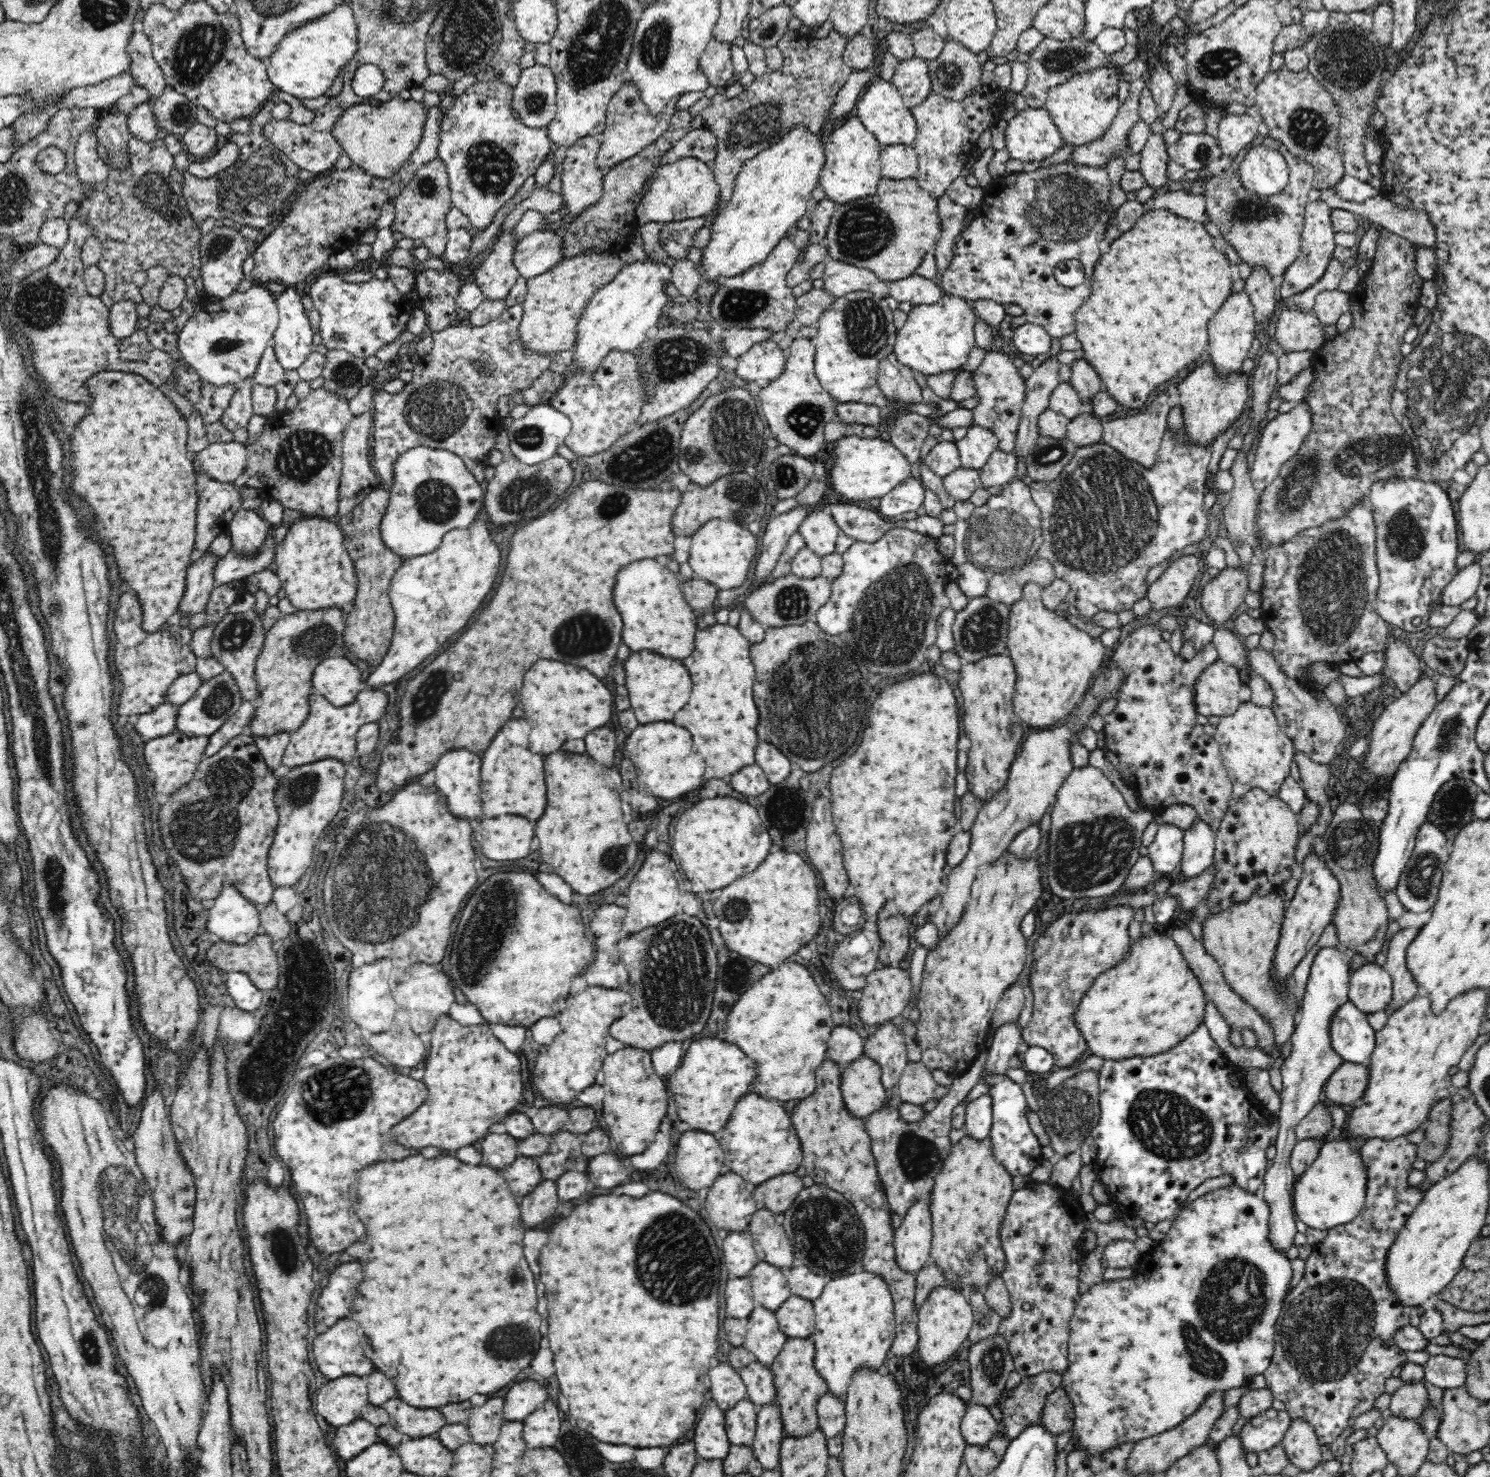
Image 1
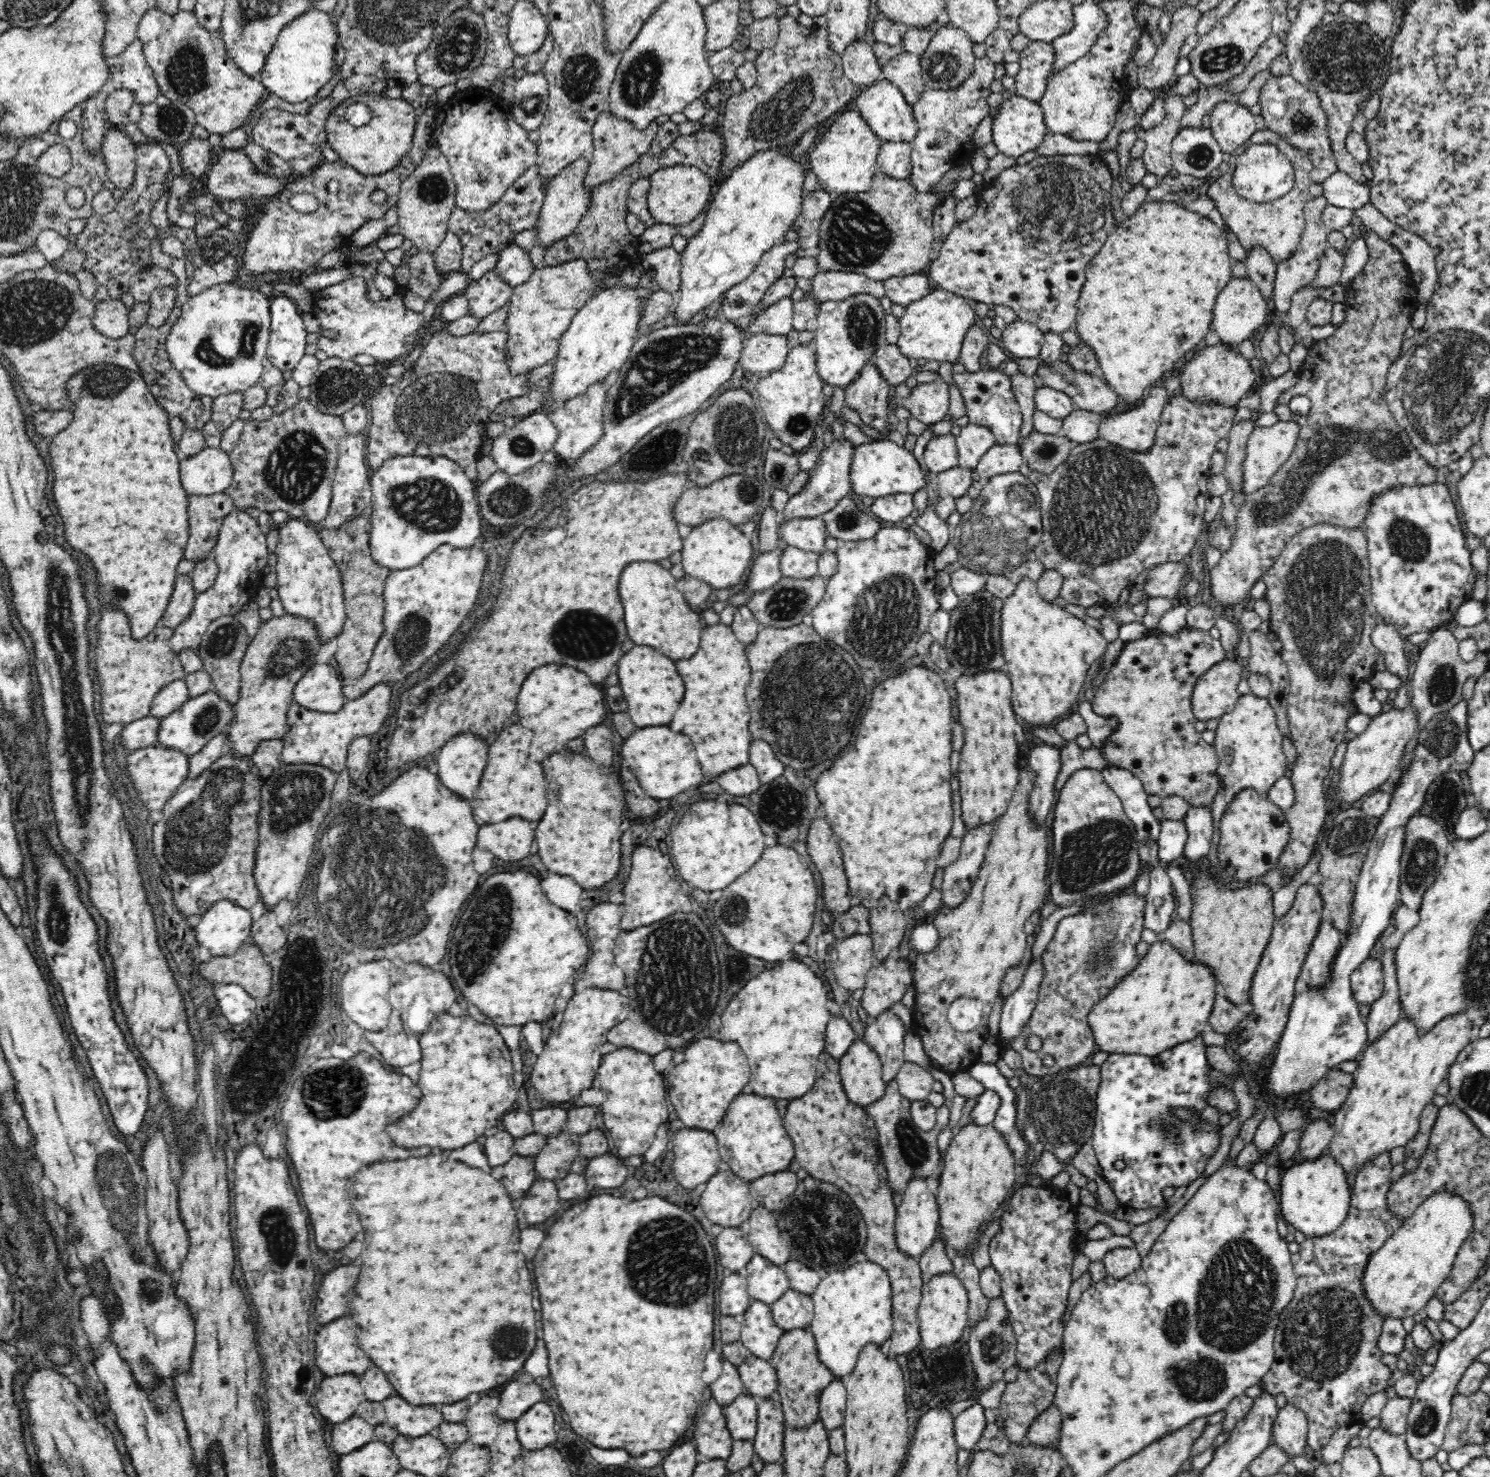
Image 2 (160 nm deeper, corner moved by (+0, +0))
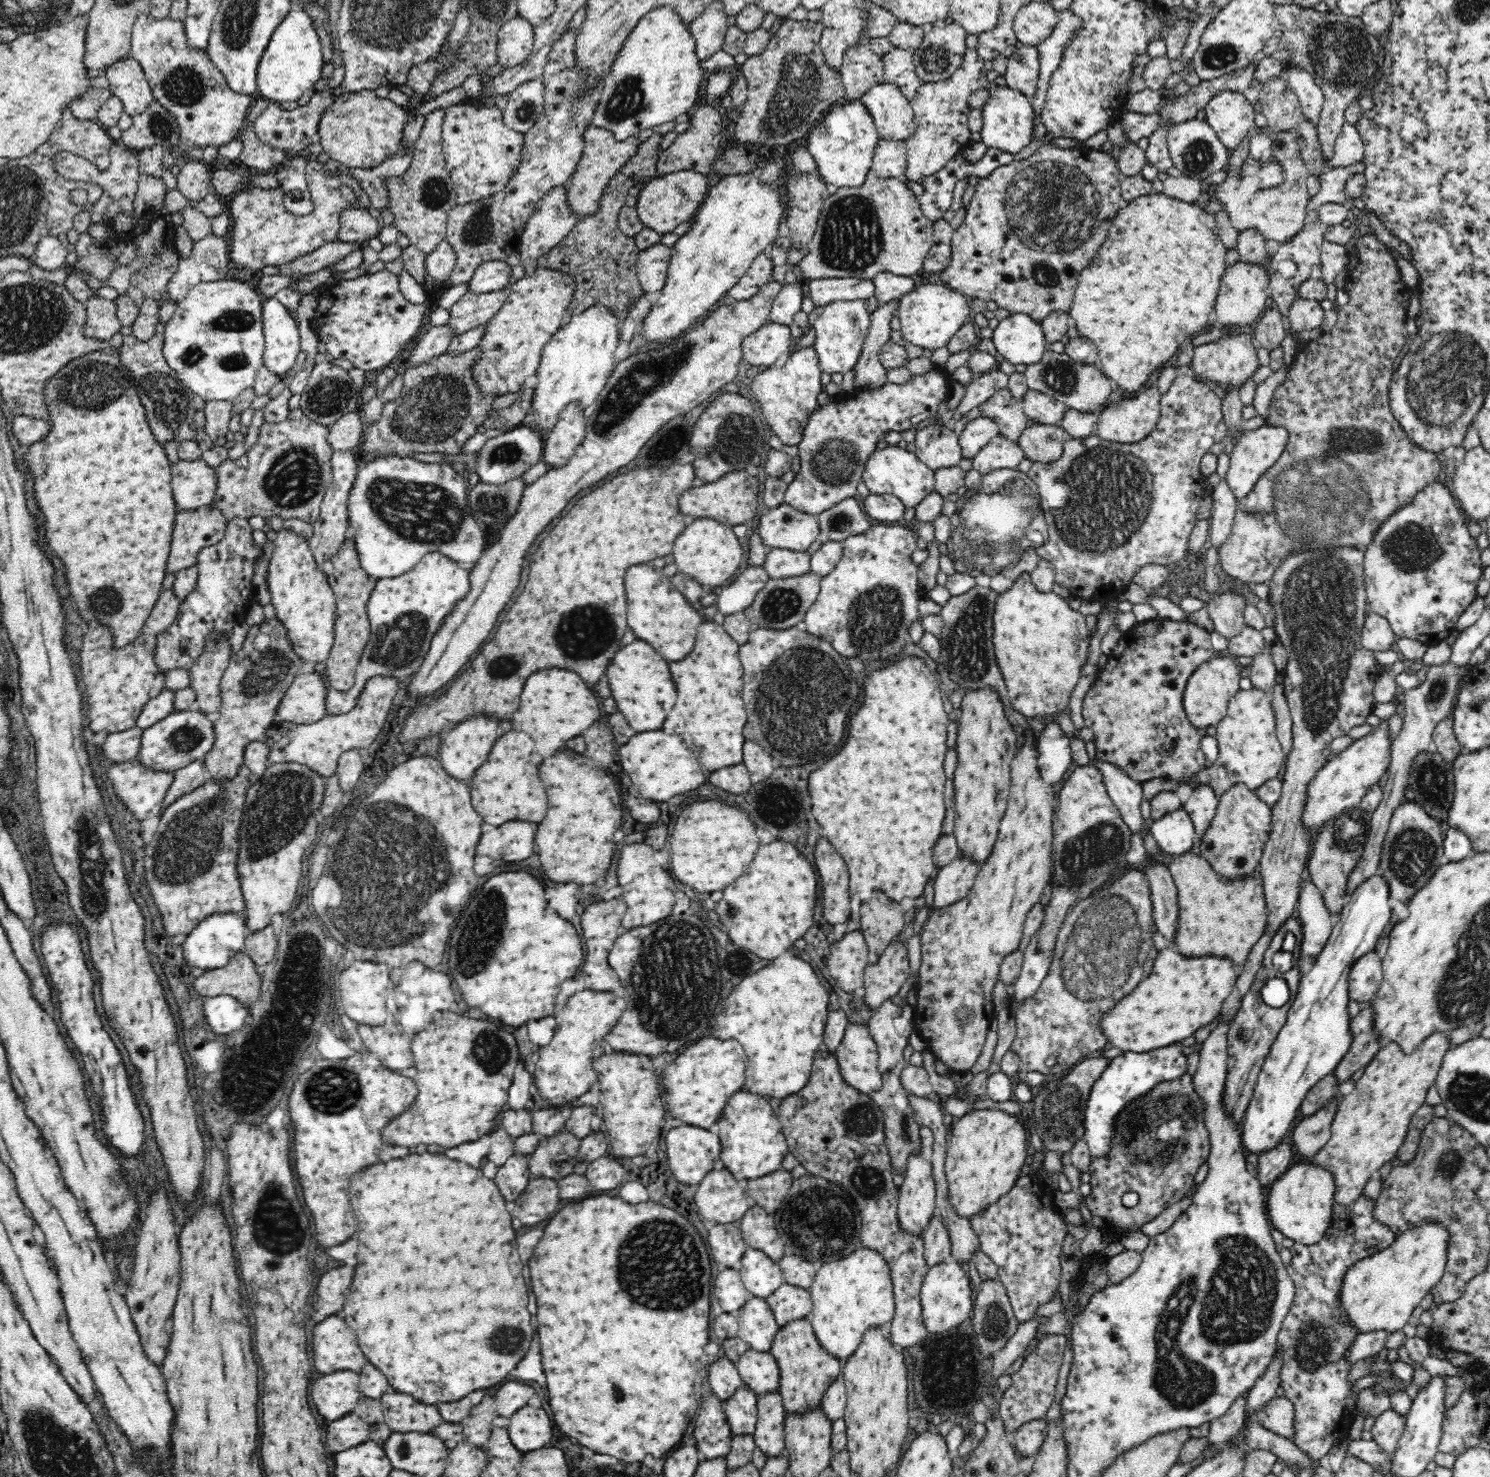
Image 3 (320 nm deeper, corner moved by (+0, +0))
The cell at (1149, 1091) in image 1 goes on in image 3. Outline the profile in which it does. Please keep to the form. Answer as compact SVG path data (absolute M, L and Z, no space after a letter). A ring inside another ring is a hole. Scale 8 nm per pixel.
M1179 1042L1148 1052L1125 1051L1122 1055L1111 1058L1110 1064L1104 1069L1100 1078L1092 1084L1084 1106L1082 1140L1088 1145L1091 1154L1104 1156L1108 1152L1112 1122L1128 1102L1149 1092L1158 1082L1180 1078L1184 1072L1186 1072L1186 1055L1182 1054L1182 1045Z

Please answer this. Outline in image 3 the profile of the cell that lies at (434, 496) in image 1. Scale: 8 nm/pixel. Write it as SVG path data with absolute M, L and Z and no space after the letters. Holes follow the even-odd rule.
M392 455L387 458L366 458L358 463L357 474L354 480L352 480L352 488L348 492L348 500L346 500L346 511L348 511L348 526L351 526L353 530L354 546L356 547L358 558L360 559L360 566L363 571L366 571L370 577L378 580L385 578L394 578L408 572L413 569L418 561L428 553L436 552L448 557L450 561L454 561L458 564L470 564L470 562L476 562L484 552L484 527L476 522L467 509L467 491L469 487L466 487L467 477L461 475L448 463L424 463L416 461L410 457L399 457L398 455Z

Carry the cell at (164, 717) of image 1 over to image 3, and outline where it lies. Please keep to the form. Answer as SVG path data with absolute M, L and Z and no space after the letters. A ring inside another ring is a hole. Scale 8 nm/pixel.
M134 726L119 733L108 734L101 744L102 754L106 760L116 764L136 759L142 731Z

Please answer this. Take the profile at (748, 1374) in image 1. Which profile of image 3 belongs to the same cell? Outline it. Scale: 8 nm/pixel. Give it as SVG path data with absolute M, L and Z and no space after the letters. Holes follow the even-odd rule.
M750 1348L746 1351L735 1363L744 1384L757 1394L776 1391L780 1371L774 1356L770 1352L762 1353Z

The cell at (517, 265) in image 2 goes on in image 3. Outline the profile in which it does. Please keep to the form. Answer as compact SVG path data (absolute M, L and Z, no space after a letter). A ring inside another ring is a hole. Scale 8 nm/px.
M490 261L476 267L472 278L466 282L467 291L470 293L485 293L499 291L508 284L510 266L506 261Z

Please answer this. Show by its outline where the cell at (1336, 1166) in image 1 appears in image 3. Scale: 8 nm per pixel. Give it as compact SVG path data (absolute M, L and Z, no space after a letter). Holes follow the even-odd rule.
M1310 1163L1292 1164L1268 1188L1265 1201L1268 1222L1272 1228L1280 1231L1284 1238L1290 1238L1294 1243L1316 1245L1333 1222L1332 1198L1334 1198L1332 1173Z

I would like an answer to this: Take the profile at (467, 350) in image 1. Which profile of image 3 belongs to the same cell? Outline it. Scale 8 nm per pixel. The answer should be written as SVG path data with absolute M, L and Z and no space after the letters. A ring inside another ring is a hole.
M476 347L470 352L460 354L460 356L442 354L432 358L430 362L414 368L414 370L406 370L402 374L401 396L384 404L380 420L364 431L366 438L362 448L364 454L367 454L367 458L370 458L374 452L388 452L388 454L398 455L399 457L408 457L408 454L412 454L412 452L458 454L460 446L483 428L486 414L488 414L493 402L493 398L483 400L483 397L478 393L474 379L472 379L473 361L480 354L481 351L477 350Z

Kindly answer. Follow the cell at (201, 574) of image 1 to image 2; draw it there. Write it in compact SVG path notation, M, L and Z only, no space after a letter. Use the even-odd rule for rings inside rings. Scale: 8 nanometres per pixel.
M177 575L170 602L160 620L166 628L174 629L190 615L196 592L192 589L192 579L187 575Z

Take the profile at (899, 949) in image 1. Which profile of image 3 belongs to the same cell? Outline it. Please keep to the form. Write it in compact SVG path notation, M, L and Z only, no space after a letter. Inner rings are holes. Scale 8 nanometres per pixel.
M874 894L859 910L859 930L870 952L882 955L890 942L897 939L904 928L904 910L899 902Z

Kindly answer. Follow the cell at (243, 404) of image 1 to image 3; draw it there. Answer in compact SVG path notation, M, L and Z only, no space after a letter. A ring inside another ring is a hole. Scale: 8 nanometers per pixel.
M230 401L204 402L204 428L214 446L222 446L226 442L228 422L232 418L233 404Z

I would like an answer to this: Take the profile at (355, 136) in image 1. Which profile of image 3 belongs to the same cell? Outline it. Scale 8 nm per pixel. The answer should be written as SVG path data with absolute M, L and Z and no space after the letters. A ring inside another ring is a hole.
M373 90L342 93L324 110L315 141L343 168L371 169L398 153L404 127L410 121L409 114L389 99L379 98Z

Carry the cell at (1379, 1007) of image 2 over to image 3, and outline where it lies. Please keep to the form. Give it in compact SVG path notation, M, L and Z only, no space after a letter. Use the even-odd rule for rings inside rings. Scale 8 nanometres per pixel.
M1364 1005L1361 1011L1350 1018L1350 1033L1352 1042L1348 1046L1348 1052L1342 1056L1334 1068L1334 1079L1336 1085L1352 1080L1352 1075L1358 1068L1370 1064L1374 1054L1378 1052L1378 1035L1374 1035L1374 1025L1372 1025L1372 1007Z

